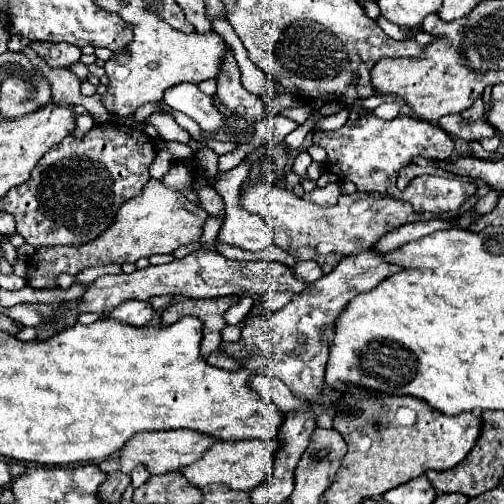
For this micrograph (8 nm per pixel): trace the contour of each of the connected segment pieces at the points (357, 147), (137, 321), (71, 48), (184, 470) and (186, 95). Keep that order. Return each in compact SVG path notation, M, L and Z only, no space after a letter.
M398 115L392 121L378 117L360 117L354 123L346 123L338 131L316 133L314 143L326 149L326 169L330 173L336 173L340 181L352 181L356 183L358 191L382 193L388 197L400 195L400 191L396 189L398 171L410 165L414 157L444 161L454 153L454 139L444 129L410 115Z
M124 301L118 307L114 307L110 311L108 317L126 323L126 325L134 325L134 327L144 327L150 319L152 319L152 307L148 301Z
M32 41L30 43L34 47L34 51L54 69L60 67L70 67L74 63L78 63L80 59L80 47L76 45L64 45L64 43L48 43L48 41Z
M220 441L214 447L210 447L204 455L204 459L180 467L180 473L196 487L206 487L212 483L224 483L230 489L236 491L248 491L256 485L260 485L272 471L274 453L278 451L280 441Z
M180 83L164 93L164 103L180 113L192 117L202 133L214 135L224 125L224 115L214 105L214 99L204 95L194 83Z

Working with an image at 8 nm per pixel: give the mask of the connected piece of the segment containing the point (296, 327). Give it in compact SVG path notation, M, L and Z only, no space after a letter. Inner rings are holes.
M368 249L348 255L336 269L312 283L308 295L298 295L288 307L272 315L256 315L244 321L242 337L238 343L224 343L224 351L236 359L244 359L244 367L282 379L298 399L316 399L324 387L324 369L328 363L328 347L336 335L336 319L348 307L350 299L380 285L386 277L404 271L404 267L388 263L384 253ZM246 355L256 357L248 365Z

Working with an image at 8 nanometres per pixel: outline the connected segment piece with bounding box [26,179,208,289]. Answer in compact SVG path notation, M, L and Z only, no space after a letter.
M150 179L140 193L140 197L134 197L126 201L120 211L116 213L116 223L104 231L96 241L84 243L80 247L40 247L36 253L26 261L28 275L30 275L30 287L34 289L50 289L56 283L56 275L70 273L76 275L84 267L94 265L108 265L108 263L136 263L140 257L150 257L156 253L172 255L178 247L198 243L202 237L204 221L208 219L208 213L188 201L182 193L170 191L162 185L162 181Z

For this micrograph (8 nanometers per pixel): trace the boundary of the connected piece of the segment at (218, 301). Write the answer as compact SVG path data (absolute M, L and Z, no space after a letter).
M236 295L232 297L214 297L214 299L184 299L168 305L162 311L162 325L172 325L182 315L194 315L204 323L204 337L202 337L202 357L208 357L216 351L222 343L222 329L228 325L224 313L230 305L238 301Z

